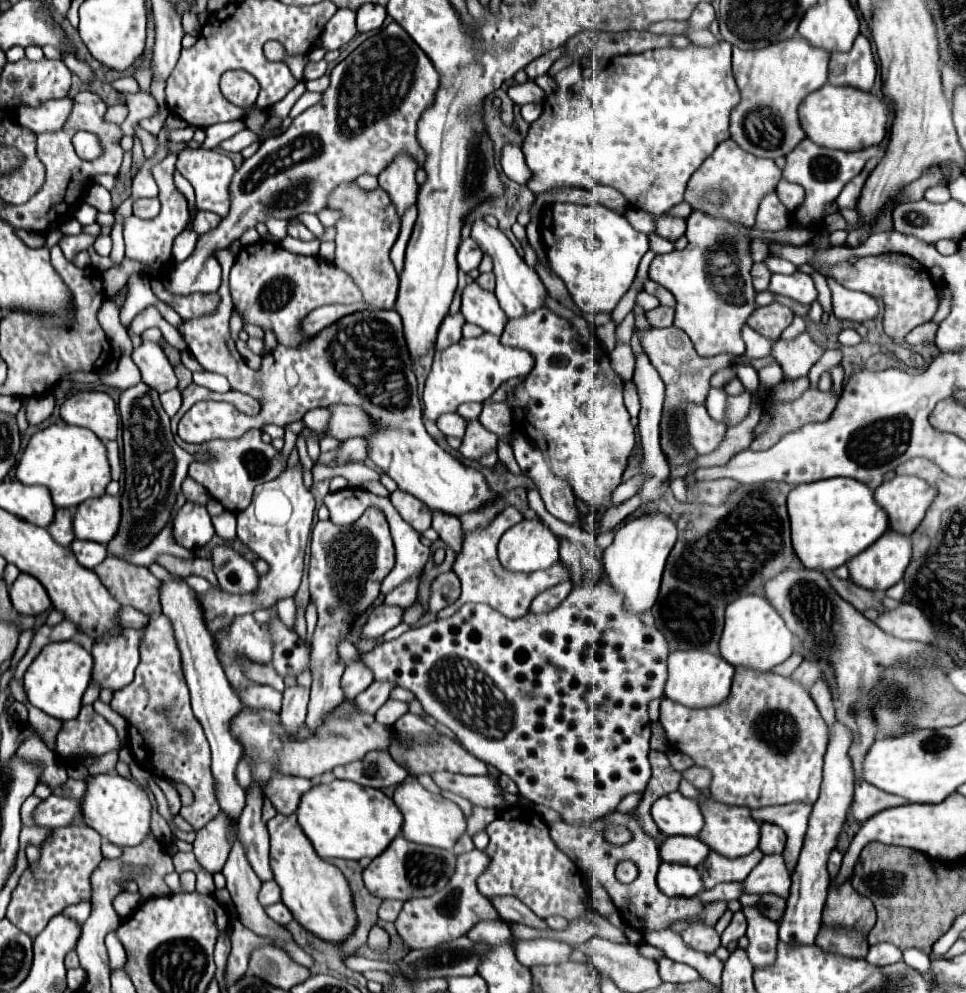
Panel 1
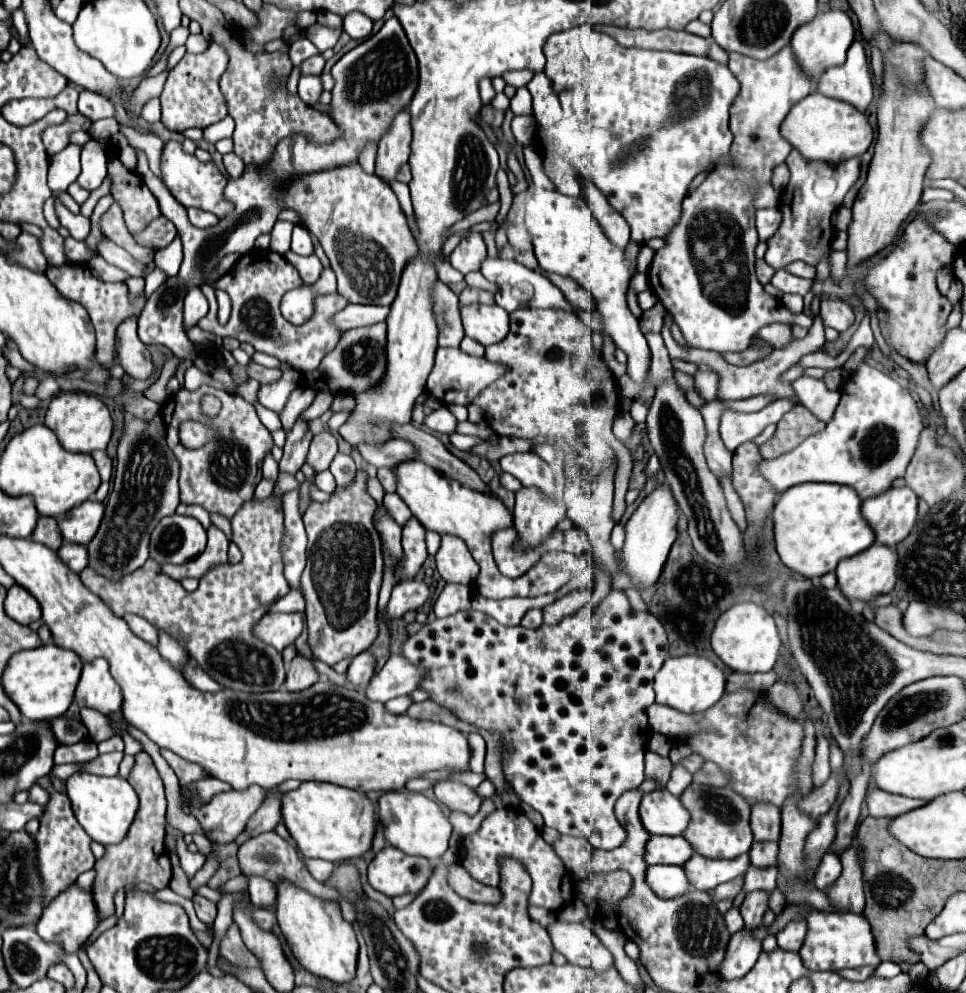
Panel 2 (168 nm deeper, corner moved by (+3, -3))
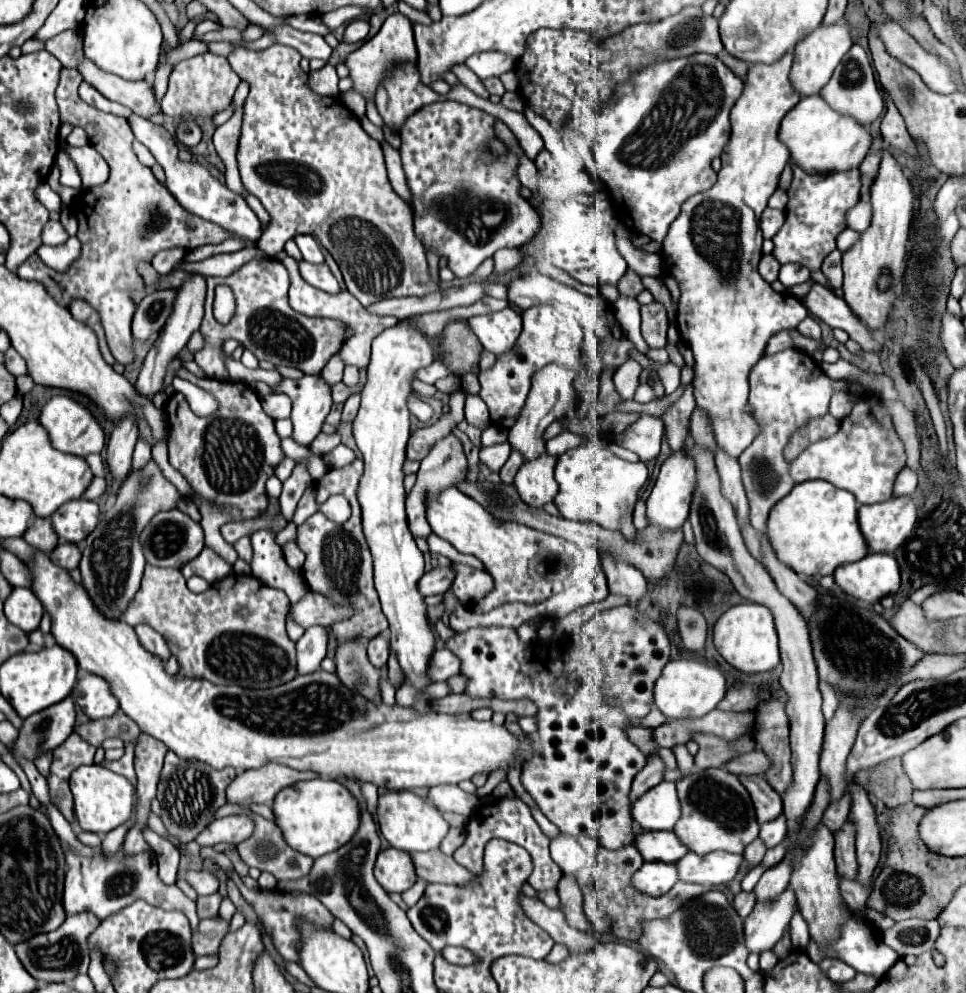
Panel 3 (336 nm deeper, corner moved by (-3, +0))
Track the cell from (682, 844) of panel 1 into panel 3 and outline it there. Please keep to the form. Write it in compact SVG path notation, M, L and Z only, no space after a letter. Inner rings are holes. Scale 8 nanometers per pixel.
M645 830L635 836L635 848L645 862L669 862L675 864L687 854L687 848L673 832Z

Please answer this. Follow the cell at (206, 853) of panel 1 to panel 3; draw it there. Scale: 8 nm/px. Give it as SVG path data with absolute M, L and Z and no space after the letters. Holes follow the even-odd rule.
M267 764L255 770L245 770L227 788L227 798L233 804L249 806L251 802L273 804L279 790L293 786L301 780L315 778L315 772L299 772L283 764Z

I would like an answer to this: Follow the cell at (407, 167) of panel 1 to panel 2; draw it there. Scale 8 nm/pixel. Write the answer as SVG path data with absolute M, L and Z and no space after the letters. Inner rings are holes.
M401 111L395 117L393 129L379 141L377 159L375 159L375 175L385 183L397 181L399 169L409 161L409 143L411 143L411 127L409 127L409 111Z

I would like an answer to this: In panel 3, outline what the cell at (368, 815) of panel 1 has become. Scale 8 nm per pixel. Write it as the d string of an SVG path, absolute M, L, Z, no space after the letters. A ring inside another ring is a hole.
M313 778L307 782L297 782L291 788L283 788L271 806L275 814L275 824L279 826L283 840L297 852L311 858L319 858L337 850L351 840L351 834L359 828L359 804L347 794L347 790L337 780Z

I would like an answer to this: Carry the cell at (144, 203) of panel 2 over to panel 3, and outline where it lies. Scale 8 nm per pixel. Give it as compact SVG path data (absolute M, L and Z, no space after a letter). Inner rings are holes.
M61 68L59 86L55 92L61 122L71 126L79 126L87 132L89 146L93 146L109 164L109 180L101 186L83 190L79 198L73 202L73 210L77 210L77 238L81 242L81 256L65 270L55 272L47 264L41 262L37 254L31 254L17 270L17 276L23 280L39 282L45 290L59 302L69 308L69 304L77 298L91 304L99 316L105 330L107 346L117 362L129 364L133 362L133 338L131 338L131 314L135 312L135 302L131 298L133 290L143 290L143 278L137 270L141 260L151 262L151 258L165 248L197 248L203 244L219 244L225 238L235 238L227 234L223 228L207 222L179 206L175 196L153 176L151 168L143 166L131 144L133 134L127 126L125 118L105 114L95 106L83 102L77 94L79 84L83 82L77 70Z

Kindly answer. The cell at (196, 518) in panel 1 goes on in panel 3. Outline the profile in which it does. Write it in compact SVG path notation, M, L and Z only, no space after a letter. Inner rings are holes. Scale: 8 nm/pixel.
M175 508L155 514L153 520L139 534L139 542L141 542L147 564L161 566L161 568L177 568L177 570L183 568L193 558L197 558L201 554L201 550L205 548L203 528L199 526L199 522L193 522L191 518L187 518L187 514L183 514Z

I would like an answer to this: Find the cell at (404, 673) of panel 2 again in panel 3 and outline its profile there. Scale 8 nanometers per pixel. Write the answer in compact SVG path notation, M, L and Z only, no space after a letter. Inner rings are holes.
M443 648L433 654L431 666L429 666L429 676L435 682L441 682L441 680L447 680L447 678L459 674L459 670L461 670L461 660L451 650Z

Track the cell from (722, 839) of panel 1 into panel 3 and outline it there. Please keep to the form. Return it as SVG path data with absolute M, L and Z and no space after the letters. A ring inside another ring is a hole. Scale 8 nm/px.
M723 768L691 772L677 782L677 794L681 802L681 818L677 820L673 832L691 852L709 854L725 850L743 854L745 846L757 838L759 822L751 796L735 774L725 772Z

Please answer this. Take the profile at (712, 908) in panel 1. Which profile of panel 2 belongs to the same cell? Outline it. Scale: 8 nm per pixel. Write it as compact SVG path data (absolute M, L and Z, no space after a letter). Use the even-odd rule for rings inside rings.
M739 877L737 881L729 881L729 883L721 883L713 889L713 901L719 903L723 899L733 899L737 897L737 893L741 891L741 883L743 883L743 877Z

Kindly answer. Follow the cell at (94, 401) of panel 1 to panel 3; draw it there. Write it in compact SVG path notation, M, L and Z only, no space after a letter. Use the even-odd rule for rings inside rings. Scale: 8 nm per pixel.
M53 396L41 410L39 414L39 424L47 430L51 446L59 452L67 452L67 454L75 454L85 458L87 454L93 452L101 452L105 446L105 434L103 428L97 424L97 420L89 414L89 410L85 410L81 404L77 404L73 398L69 396Z

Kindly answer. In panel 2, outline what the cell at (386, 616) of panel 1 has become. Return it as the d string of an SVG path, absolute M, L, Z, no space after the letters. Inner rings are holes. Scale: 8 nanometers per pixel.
M401 581L395 585L389 605L387 605L387 615L391 621L401 619L407 611L419 609L429 597L429 587L423 581Z

